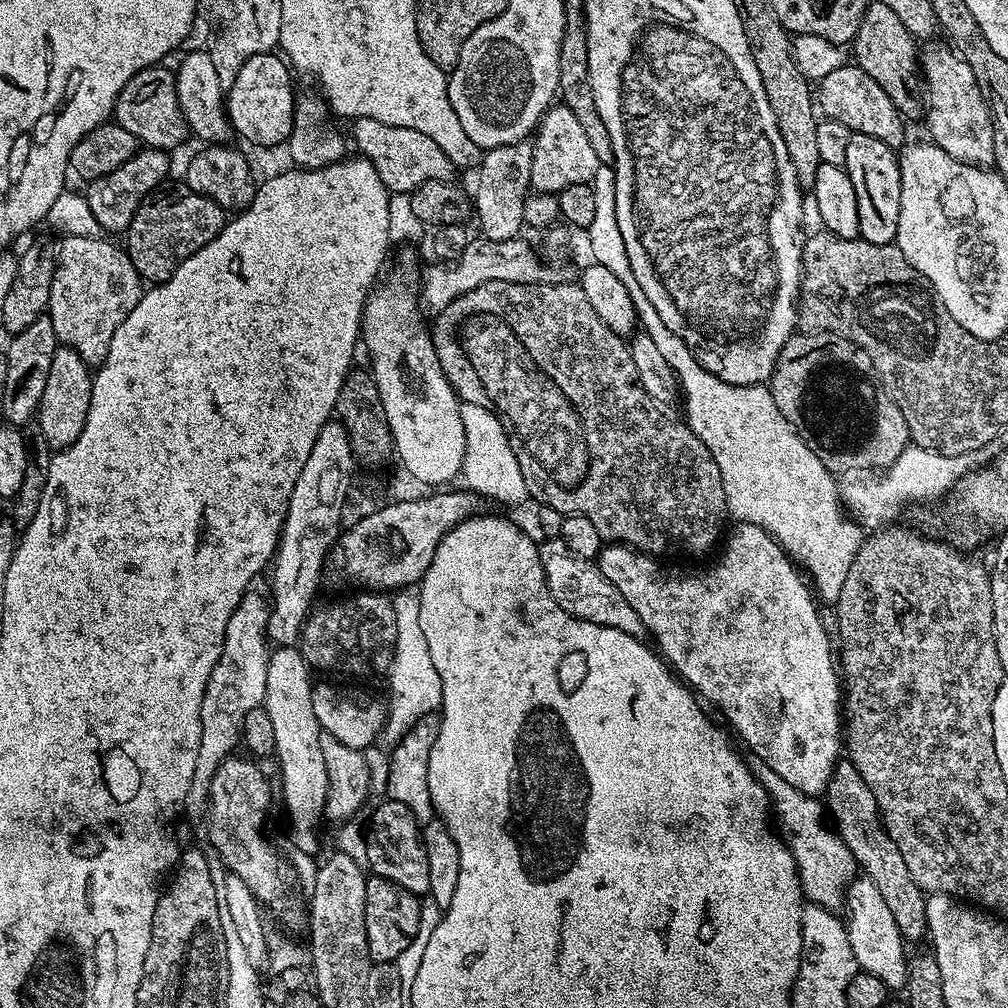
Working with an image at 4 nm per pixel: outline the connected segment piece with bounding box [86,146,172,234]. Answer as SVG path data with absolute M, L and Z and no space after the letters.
M141 147L134 154L134 158L130 158L130 162L122 162L122 166L114 170L114 174L106 174L87 185L88 205L105 233L127 233L140 203L146 199L149 192L159 189L165 183L163 180L172 168L172 160L168 156L171 155L163 148Z

